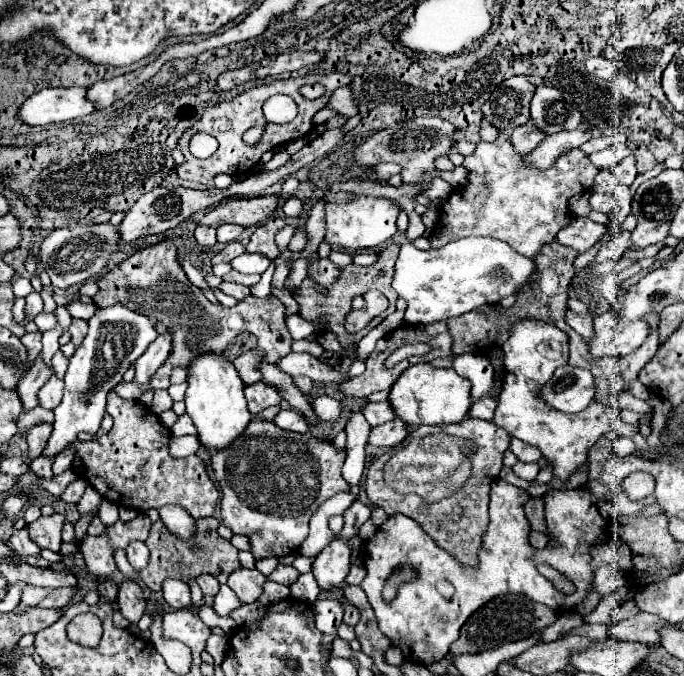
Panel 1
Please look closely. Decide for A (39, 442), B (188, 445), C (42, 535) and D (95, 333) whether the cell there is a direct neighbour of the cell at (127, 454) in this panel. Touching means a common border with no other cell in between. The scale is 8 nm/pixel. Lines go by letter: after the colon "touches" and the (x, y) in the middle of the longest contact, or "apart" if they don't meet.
A: apart
B: touches (173, 455)
C: apart
D: touches (106, 398)

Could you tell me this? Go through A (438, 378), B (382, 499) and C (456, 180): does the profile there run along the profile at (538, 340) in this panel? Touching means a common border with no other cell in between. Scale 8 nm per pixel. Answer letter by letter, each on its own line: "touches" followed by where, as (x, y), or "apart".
A: apart
B: touches (503, 428)
C: apart

